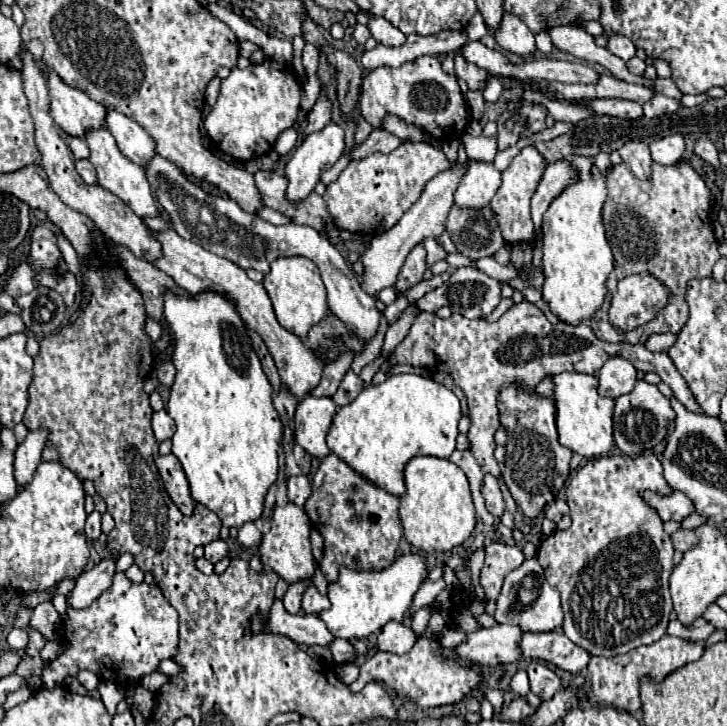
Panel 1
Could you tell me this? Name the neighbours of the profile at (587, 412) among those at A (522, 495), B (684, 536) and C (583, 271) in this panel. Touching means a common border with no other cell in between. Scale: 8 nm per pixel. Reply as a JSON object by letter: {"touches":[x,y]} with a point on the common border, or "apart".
{"A":{"touches":[556,427]},"B":"apart","C":"apart"}

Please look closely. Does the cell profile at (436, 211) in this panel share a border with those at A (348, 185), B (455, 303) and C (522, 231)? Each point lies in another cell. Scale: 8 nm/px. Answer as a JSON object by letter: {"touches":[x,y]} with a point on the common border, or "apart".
{"A":{"touches":[416,200]},"B":"apart","C":"apart"}

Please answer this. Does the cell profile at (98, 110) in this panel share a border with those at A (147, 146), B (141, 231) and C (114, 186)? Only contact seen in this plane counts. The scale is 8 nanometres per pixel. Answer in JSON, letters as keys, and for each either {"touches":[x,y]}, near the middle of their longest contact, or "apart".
{"A":{"touches":[105,118]},"B":{"touches":[49,105]},"C":{"touches":[93,129]}}

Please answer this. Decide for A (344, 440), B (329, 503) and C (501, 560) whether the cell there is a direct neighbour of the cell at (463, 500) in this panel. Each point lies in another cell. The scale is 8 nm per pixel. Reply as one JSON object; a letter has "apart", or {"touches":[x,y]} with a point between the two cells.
{"A":{"touches":[408,462]},"B":{"touches":[399,517]},"C":"apart"}

